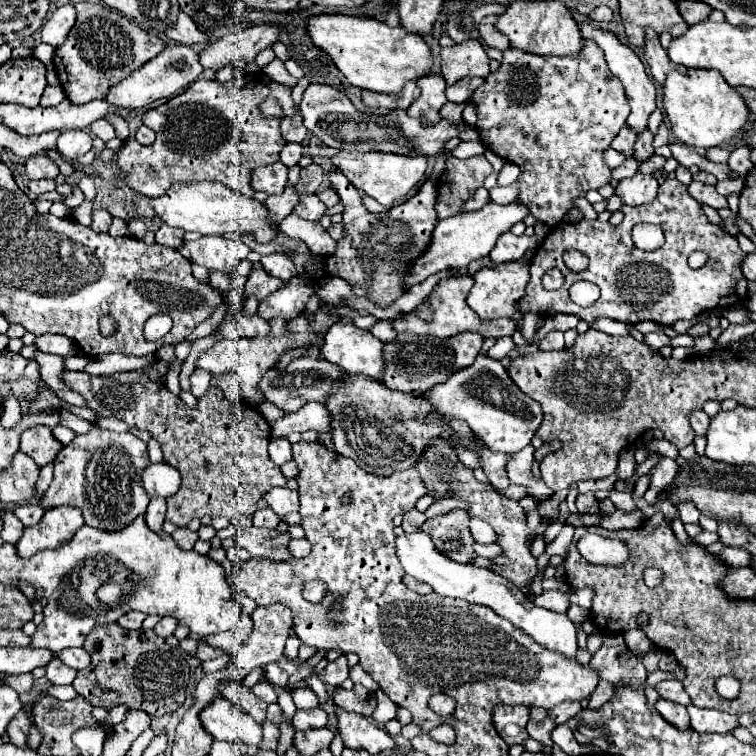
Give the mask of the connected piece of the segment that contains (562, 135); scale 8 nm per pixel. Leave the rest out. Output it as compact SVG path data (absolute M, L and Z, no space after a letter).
M584 41L582 51L570 59L538 57L506 49L500 69L488 75L486 83L478 87L470 99L476 103L476 131L484 147L520 167L520 195L516 199L528 203L530 215L542 223L556 227L566 211L570 211L572 199L584 197L586 191L598 189L612 179L610 167L602 161L602 151L626 125L630 107L620 79L608 69L598 45Z

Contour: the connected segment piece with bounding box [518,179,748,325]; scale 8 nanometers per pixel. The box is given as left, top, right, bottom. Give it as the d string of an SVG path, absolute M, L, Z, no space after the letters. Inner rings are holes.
M666 179L662 185L660 185L660 191L658 191L658 197L648 203L648 205L642 205L642 207L628 207L624 205L622 207L622 213L624 213L624 221L620 225L612 225L612 223L600 223L600 221L586 221L586 219L580 219L580 221L562 221L556 229L550 231L550 235L544 239L544 243L540 245L540 249L536 251L534 259L532 259L532 265L530 265L530 283L526 287L526 295L518 301L518 309L522 313L540 313L540 315L552 315L552 311L556 313L568 313L568 315L576 315L588 323L600 319L600 317L606 317L606 319L612 319L612 321L624 321L624 323L630 323L630 325L636 325L640 321L654 321L654 323L660 323L660 325L672 325L674 321L678 319L688 319L688 321L694 321L700 313L706 313L710 309L726 309L726 307L732 307L732 305L740 305L748 293L748 279L744 277L742 269L740 269L740 263L742 259L746 257L746 253L742 253L742 249L738 247L738 241L736 237L732 237L730 233L726 233L724 229L720 229L718 225L712 225L706 215L702 213L700 209L700 203L696 199L692 199L686 191L686 185L682 185L680 181L676 179ZM636 223L654 223L654 225L660 225L662 231L664 231L664 245L656 251L640 251L634 241L630 239L630 231ZM570 249L578 249L580 253L584 253L588 257L588 267L580 273L576 271L570 271L564 263L564 253L570 251ZM694 251L704 251L708 255L708 261L704 267L700 269L692 269L688 265L688 257L690 253ZM552 267L558 267L566 281L564 285L558 289L558 291L544 291L542 289L542 273L552 269ZM578 279L586 279L586 281L592 281L600 287L600 299L590 305L588 309L576 305L570 295L568 295L568 289L572 283L576 283Z

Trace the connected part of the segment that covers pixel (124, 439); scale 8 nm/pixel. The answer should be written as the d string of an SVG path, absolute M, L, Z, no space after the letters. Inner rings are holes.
M96 423L88 433L78 435L66 445L54 465L54 481L42 495L46 509L70 505L84 511L84 521L90 527L116 531L142 515L150 503L150 495L142 487L142 471L150 465L146 443L132 433L114 433Z

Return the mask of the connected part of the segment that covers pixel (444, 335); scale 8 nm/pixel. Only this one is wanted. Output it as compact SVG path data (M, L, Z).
M454 275L446 281L442 281L432 293L430 293L430 303L434 307L434 319L432 323L424 323L422 319L418 319L414 313L408 313L408 315L400 315L398 319L392 321L394 329L398 333L416 333L416 335L432 335L436 339L448 339L448 337L454 337L458 333L464 333L464 331L472 331L472 333L480 333L482 337L512 337L514 331L518 329L518 321L512 319L512 317L502 317L502 319L480 319L466 303L466 298L469 294L470 287L474 284L472 277L468 275Z

